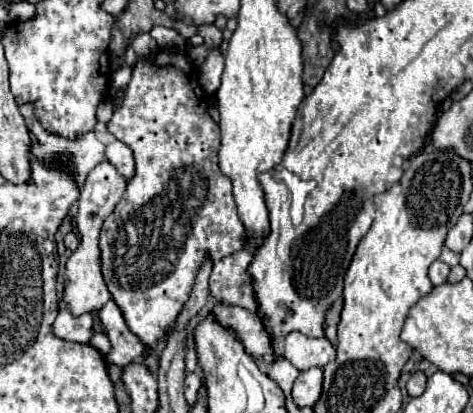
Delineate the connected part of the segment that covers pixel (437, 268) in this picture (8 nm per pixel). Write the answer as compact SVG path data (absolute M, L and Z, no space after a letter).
M435 260L429 268L429 280L433 286L441 286L447 280L447 274L449 274L449 266L439 260Z

